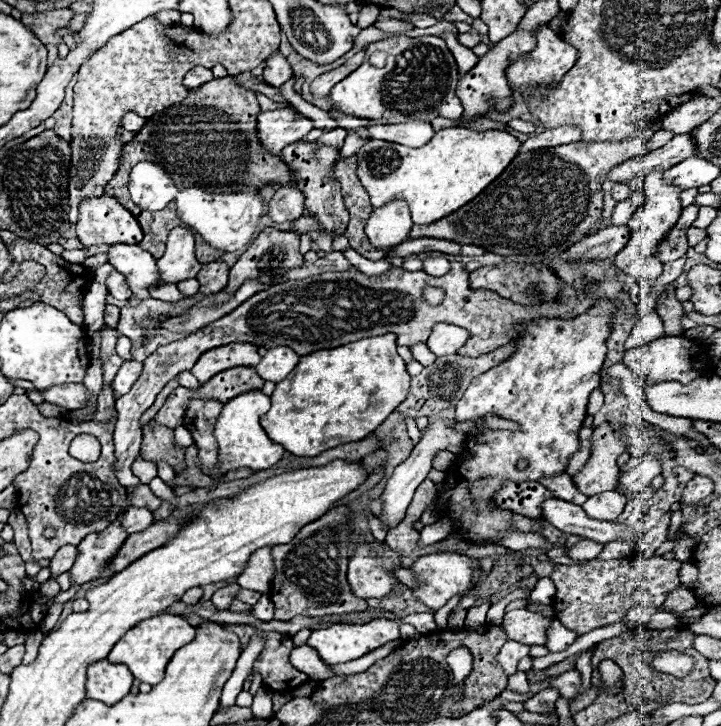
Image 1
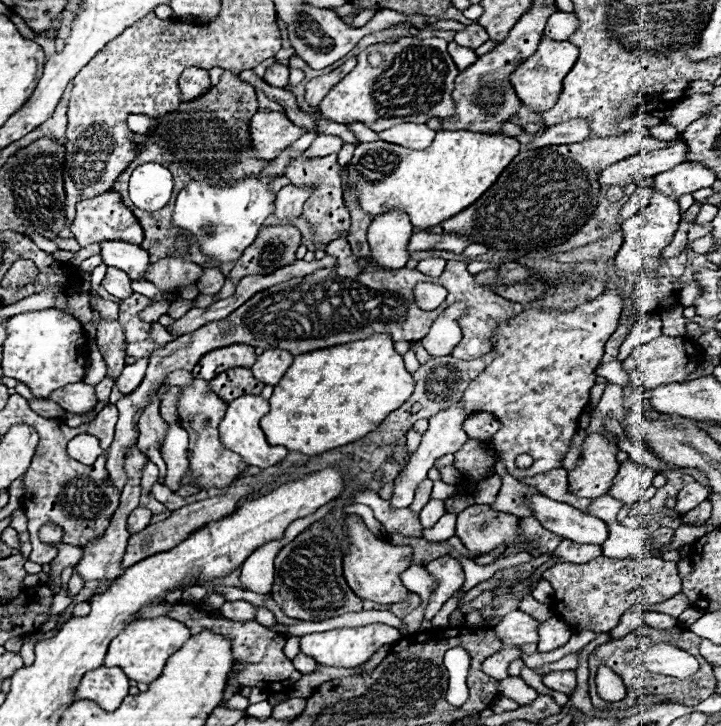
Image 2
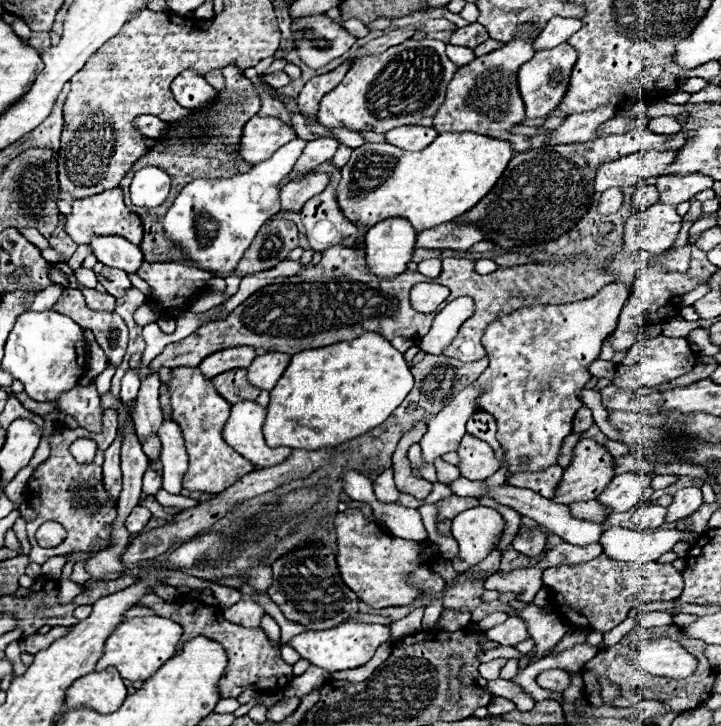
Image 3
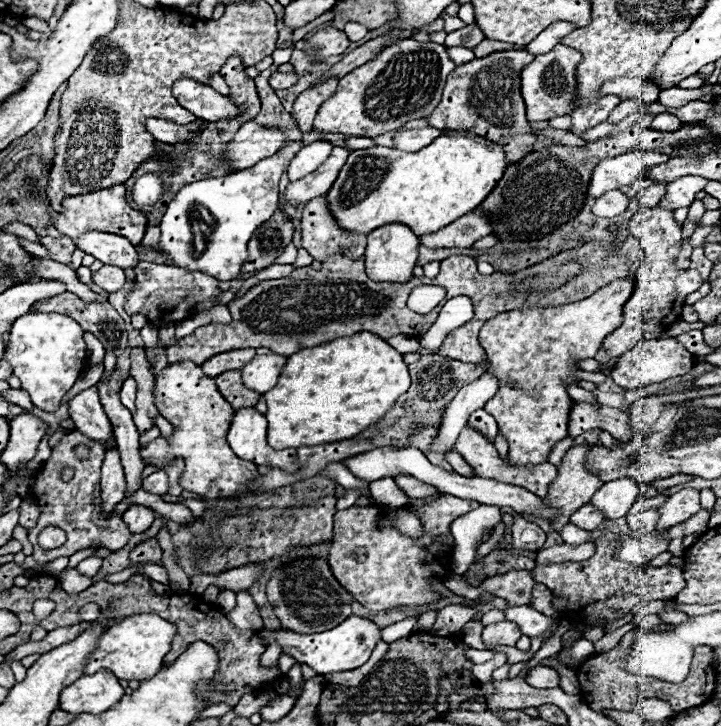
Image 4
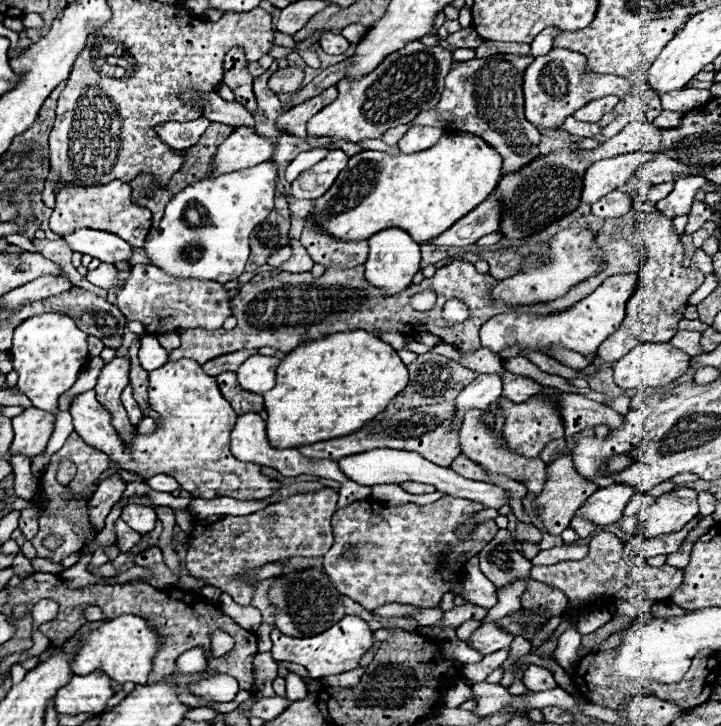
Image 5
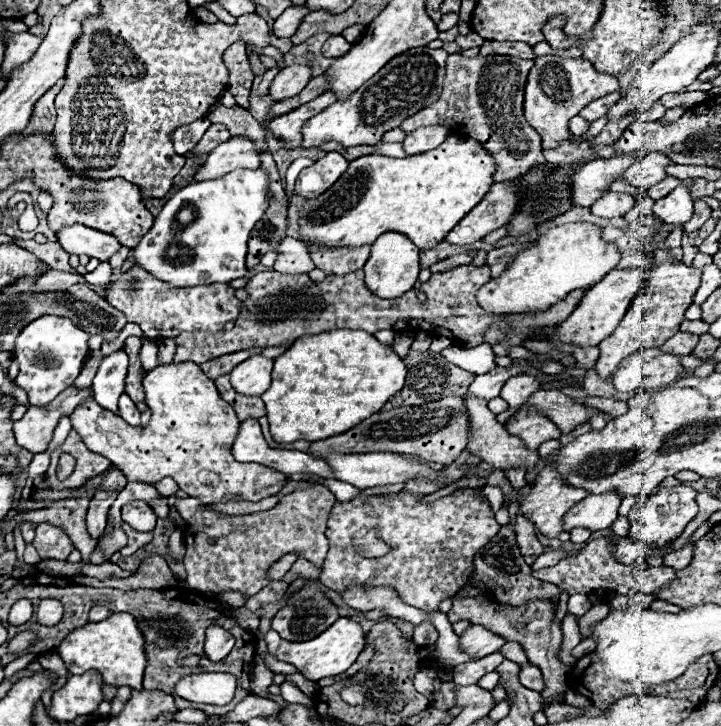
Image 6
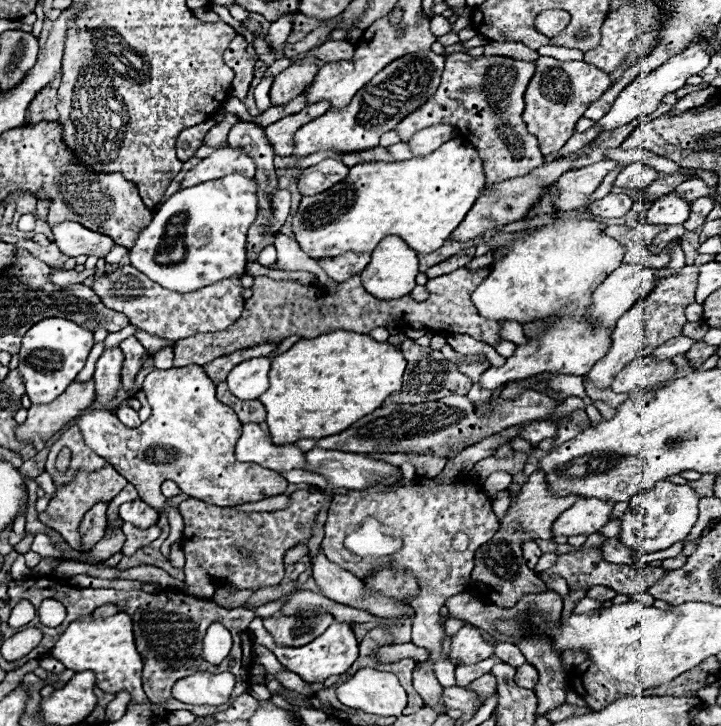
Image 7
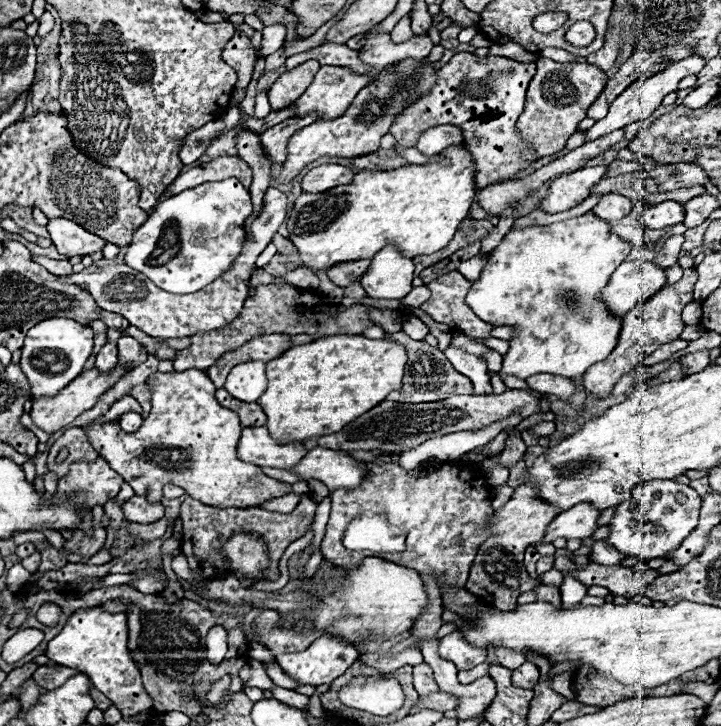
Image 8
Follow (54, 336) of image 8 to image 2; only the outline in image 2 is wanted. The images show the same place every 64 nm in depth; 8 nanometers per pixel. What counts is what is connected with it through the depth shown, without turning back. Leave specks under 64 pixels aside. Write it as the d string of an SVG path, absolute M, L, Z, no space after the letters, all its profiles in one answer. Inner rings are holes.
M48 308L38 312L22 312L8 318L8 336L4 340L2 370L4 376L26 384L36 398L48 398L56 388L80 382L86 368L86 338L82 326L62 310Z

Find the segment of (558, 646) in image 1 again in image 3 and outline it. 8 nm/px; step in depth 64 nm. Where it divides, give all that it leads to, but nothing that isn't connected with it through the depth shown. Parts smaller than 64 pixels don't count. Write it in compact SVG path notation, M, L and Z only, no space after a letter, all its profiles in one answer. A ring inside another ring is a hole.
M528 604L524 608L510 607L506 612L508 616L518 616L526 622L526 630L538 646L538 652L536 652L538 656L542 656L548 648L554 648L568 630L568 626L558 614L544 614L534 604Z

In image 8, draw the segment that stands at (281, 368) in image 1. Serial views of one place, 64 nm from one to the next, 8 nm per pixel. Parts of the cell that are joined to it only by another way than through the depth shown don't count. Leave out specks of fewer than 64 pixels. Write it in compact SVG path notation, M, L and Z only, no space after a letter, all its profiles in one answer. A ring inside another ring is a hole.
M244 362L234 366L224 388L240 402L256 402L266 390L264 366L264 362Z

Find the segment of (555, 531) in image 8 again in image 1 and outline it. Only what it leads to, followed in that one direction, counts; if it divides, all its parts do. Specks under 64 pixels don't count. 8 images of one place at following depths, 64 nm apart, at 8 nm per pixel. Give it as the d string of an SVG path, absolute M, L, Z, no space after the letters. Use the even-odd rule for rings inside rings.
M646 454L642 458L630 458L624 466L622 466L622 472L620 472L620 478L618 478L618 486L616 490L624 490L624 494L634 494L638 496L640 492L644 492L652 478L658 476L662 472L662 466L660 466L660 460L654 458L652 454Z

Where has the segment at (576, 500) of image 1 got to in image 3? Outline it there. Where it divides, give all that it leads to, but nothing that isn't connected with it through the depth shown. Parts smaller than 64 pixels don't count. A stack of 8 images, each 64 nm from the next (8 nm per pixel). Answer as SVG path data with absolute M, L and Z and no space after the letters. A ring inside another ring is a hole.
M548 466L540 472L506 472L506 482L518 488L530 488L544 498L554 496L554 488L562 478L562 468ZM596 500L572 504L572 516L580 518L580 520L592 520L596 524L602 524L606 520L606 512L604 512L604 508Z

